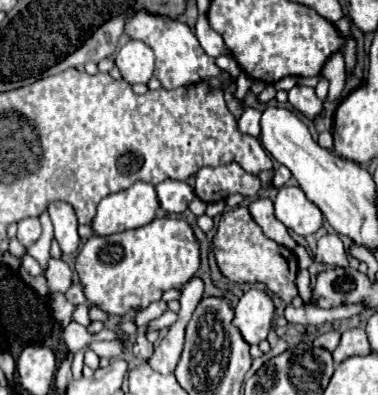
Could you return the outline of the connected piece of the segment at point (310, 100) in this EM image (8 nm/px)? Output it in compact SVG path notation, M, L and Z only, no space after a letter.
M294 85L288 91L288 101L294 105L294 109L298 109L300 113L304 113L306 117L314 119L322 113L324 105L322 101L316 97L314 87L304 87L304 85Z

